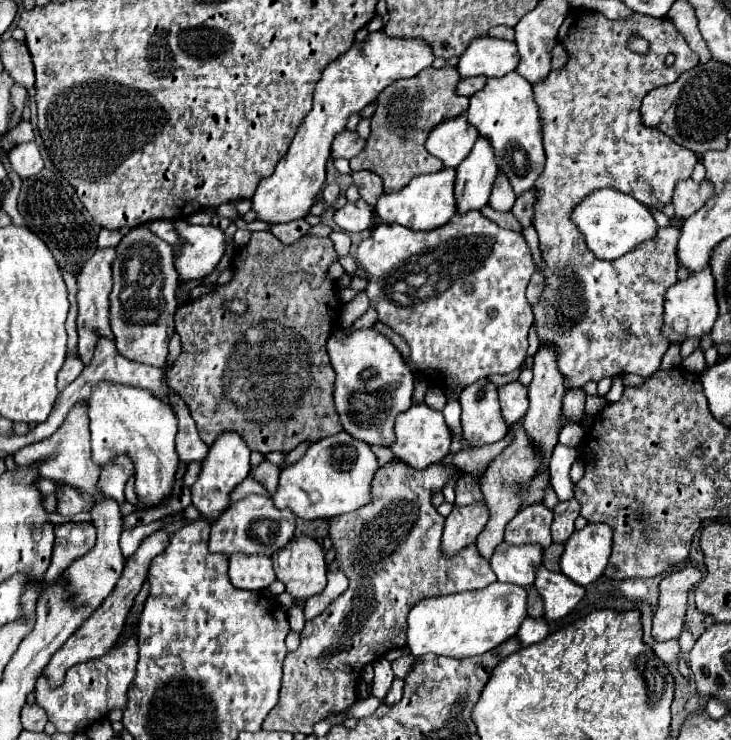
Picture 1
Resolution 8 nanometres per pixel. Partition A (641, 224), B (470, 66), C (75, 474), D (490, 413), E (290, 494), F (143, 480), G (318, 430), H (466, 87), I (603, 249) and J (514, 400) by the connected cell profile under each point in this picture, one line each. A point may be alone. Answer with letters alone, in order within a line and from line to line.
A I
B
C
D
E
F
G
H
J

